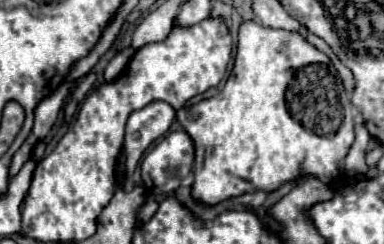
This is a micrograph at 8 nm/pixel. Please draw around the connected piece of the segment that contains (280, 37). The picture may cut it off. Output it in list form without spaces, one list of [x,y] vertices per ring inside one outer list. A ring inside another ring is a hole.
[[[243,22],[239,28],[239,44],[235,66],[225,82],[221,94],[209,100],[201,100],[189,108],[177,110],[177,120],[183,130],[193,138],[195,144],[195,182],[191,196],[205,206],[217,206],[229,198],[241,196],[243,192],[231,190],[231,176],[251,182],[255,190],[273,192],[285,182],[295,178],[319,178],[331,184],[339,176],[339,164],[347,156],[355,132],[353,132],[353,112],[347,92],[339,80],[337,70],[331,72],[329,58],[313,48],[301,34],[271,30],[257,22]],[[301,70],[301,86],[291,86],[291,80]]]

